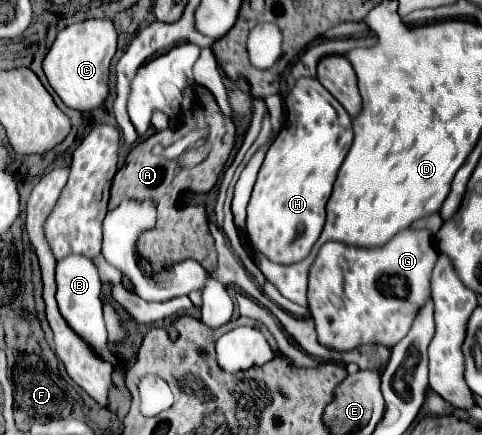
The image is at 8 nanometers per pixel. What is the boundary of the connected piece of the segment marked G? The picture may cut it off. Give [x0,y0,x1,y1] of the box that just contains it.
[308,230,438,350]

